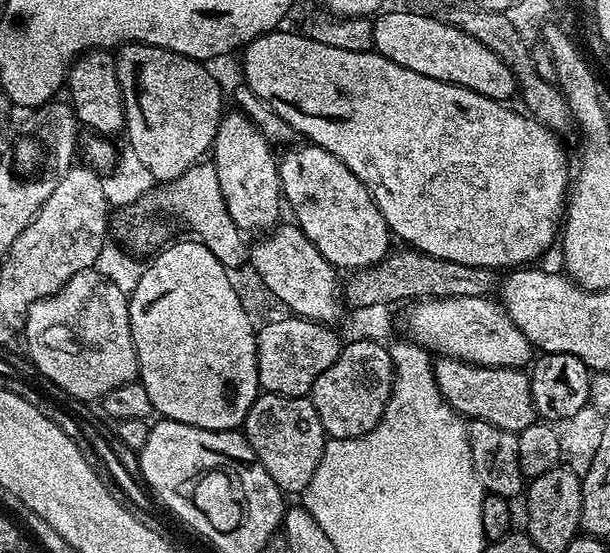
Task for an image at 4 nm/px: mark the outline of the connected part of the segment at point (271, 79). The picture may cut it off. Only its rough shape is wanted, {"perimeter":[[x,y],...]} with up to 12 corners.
{"perimeter":[[265,32],[251,88],[403,245],[533,265],[572,168],[539,120]]}

